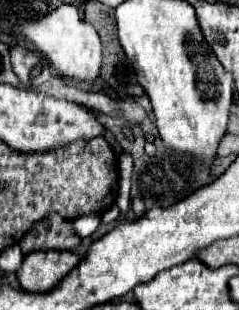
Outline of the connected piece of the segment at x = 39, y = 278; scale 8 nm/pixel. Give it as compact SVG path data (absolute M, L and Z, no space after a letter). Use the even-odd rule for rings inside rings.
M32 251L24 255L22 267L16 271L24 291L48 291L58 279L78 265L80 257L72 251Z

